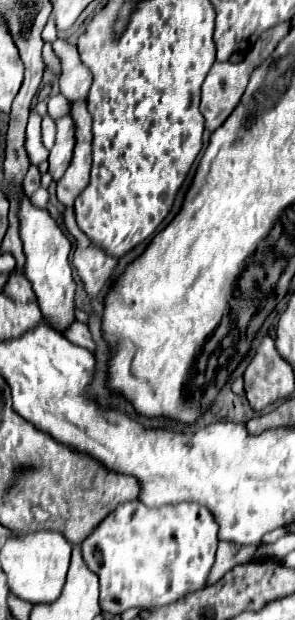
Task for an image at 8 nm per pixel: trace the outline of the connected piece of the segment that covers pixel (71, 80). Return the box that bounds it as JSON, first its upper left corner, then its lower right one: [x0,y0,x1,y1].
[53,39,91,101]

